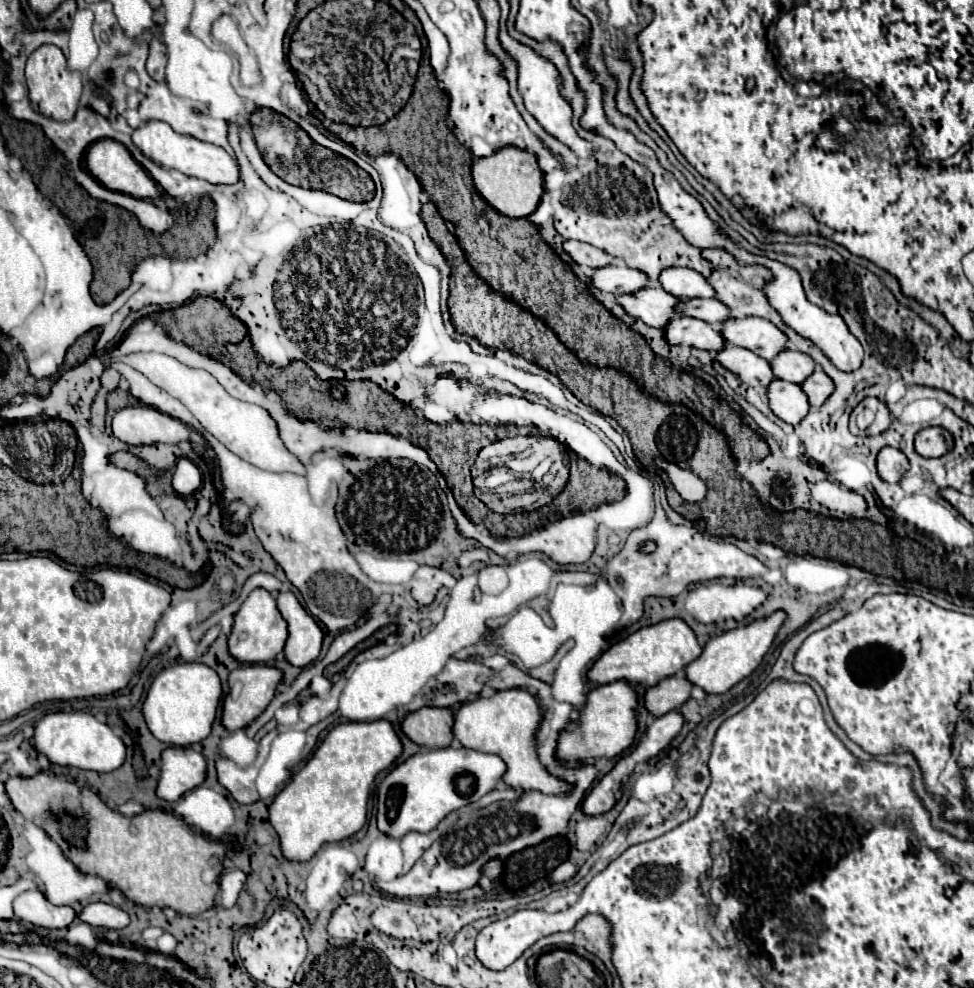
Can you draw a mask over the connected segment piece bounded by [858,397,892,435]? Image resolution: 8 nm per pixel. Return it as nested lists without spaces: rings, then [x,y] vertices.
[[[868,397],[858,409],[870,409],[870,411],[874,413],[874,421],[870,423],[870,427],[866,427],[866,429],[862,431],[864,435],[880,435],[880,433],[884,433],[884,431],[890,427],[890,423],[892,423],[890,409],[888,409],[882,401],[878,401],[876,397]]]

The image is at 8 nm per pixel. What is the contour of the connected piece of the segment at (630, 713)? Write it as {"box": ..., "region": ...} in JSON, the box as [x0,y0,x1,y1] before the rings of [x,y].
{"box":[558,681,638,765],"region":[[[628,681],[608,683],[594,687],[588,695],[586,707],[580,713],[580,725],[574,731],[564,731],[558,739],[558,757],[566,759],[570,765],[576,765],[576,759],[594,759],[600,757],[612,759],[622,755],[636,737],[638,731],[638,693]]]}

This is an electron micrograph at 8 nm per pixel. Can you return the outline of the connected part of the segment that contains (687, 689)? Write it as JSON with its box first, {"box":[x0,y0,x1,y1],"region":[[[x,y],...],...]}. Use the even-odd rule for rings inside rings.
{"box":[644,675,692,715],"region":[[[674,675],[670,679],[662,679],[662,683],[650,687],[644,695],[646,709],[654,715],[664,715],[668,711],[680,709],[692,697],[692,683],[686,677]]]}

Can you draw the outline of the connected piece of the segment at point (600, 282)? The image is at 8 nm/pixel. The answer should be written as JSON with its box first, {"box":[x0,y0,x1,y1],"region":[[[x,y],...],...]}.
{"box":[592,265,648,295],"region":[[[612,265],[612,267],[604,267],[604,269],[596,269],[594,271],[594,279],[592,283],[606,293],[612,295],[632,295],[644,287],[648,287],[648,275],[644,271],[638,269],[630,269],[624,265]]]}

